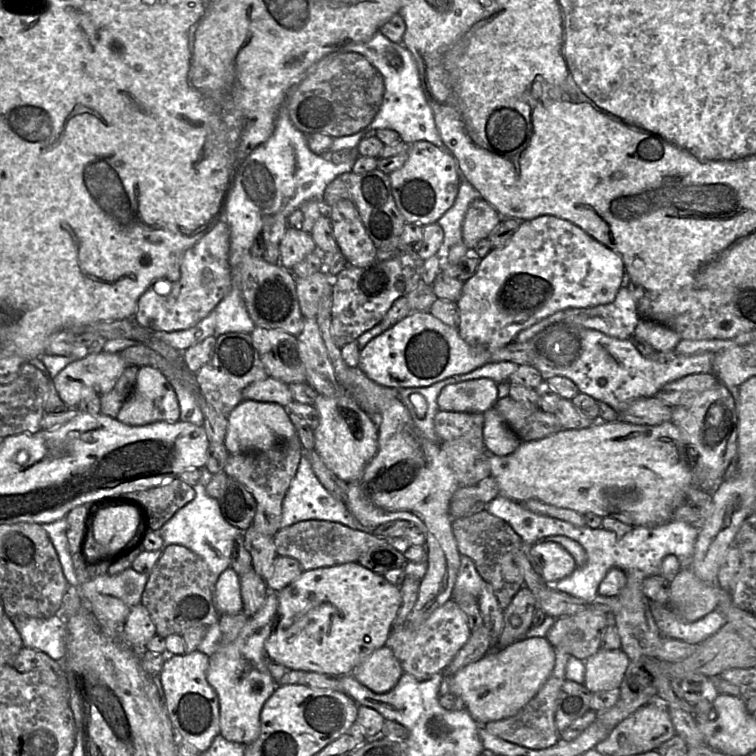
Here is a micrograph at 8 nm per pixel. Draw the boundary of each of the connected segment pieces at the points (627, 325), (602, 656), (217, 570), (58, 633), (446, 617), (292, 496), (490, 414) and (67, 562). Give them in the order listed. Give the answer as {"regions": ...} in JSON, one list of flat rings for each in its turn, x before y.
{"regions":[[[627,287,619,288,615,296,615,299,612,303,603,304,590,308,569,308,561,311,558,311,556,312,556,314,554,313,553,315,541,320,531,329,527,328,519,332,513,342,516,343,526,342,531,338,533,338,535,335,537,335,539,332,541,332,543,329,548,327,549,325,553,325,554,323,558,322,567,323,570,325,579,326,587,329,597,330,608,336,615,337,621,340,626,340,631,339,635,327,637,326,637,323,640,319,637,312,636,301]],[[600,649,585,660,584,686,591,693,618,689,631,664,621,649]],[[205,468,202,469,202,476,193,487,194,499,178,510,158,532,164,541,164,545,184,546,207,563,212,574,212,593,214,600,214,587,221,575,231,565,231,554,237,537,244,532,229,524,223,517,219,500,210,497,206,492,206,486,210,481,211,474]],[[61,614,50,618,13,617,12,623,21,636,23,647,40,650,56,661,63,661,66,654,66,621]],[[450,599,438,607,417,630,408,630,404,624,392,629,386,646,392,650,403,672,418,681,424,681,441,673,466,644,470,635,465,613]],[[304,453,300,459,297,473,283,500,281,529,306,520,337,522,355,530,373,533,373,528,360,524,347,509,345,502,335,498,321,484,313,472,308,455]],[[492,407,483,413,483,442,490,455,507,456,521,443,518,436,508,427,501,414]],[[66,518,46,524,40,524,47,533,52,545,57,553,60,561,63,574,68,584,73,587,78,587,78,579,74,569,72,555,68,548,68,540,66,537,67,522]]]}

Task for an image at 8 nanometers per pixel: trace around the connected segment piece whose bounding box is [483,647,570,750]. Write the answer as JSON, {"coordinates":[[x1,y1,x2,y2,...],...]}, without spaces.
{"coordinates":[[556,647,553,671,536,694,516,714,485,723,483,727,486,731,503,740,529,749,540,750,554,746,560,739,555,723,557,699,566,680,565,671,569,657,570,654,562,647]]}

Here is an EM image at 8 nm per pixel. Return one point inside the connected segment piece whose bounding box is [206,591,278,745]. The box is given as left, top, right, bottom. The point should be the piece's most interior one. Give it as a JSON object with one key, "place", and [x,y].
{"place":[237,671]}

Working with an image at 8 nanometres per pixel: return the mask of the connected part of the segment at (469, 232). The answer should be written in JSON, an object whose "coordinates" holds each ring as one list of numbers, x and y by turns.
{"coordinates":[[483,198,475,199,468,207,462,223,462,243,472,250,482,239,487,239,500,224,502,216]]}

